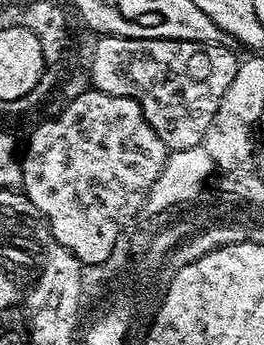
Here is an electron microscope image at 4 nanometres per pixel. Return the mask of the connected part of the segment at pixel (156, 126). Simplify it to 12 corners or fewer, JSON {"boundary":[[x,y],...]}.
{"boundary":[[96,39],[93,88],[169,152],[201,146],[238,59],[214,43]]}

